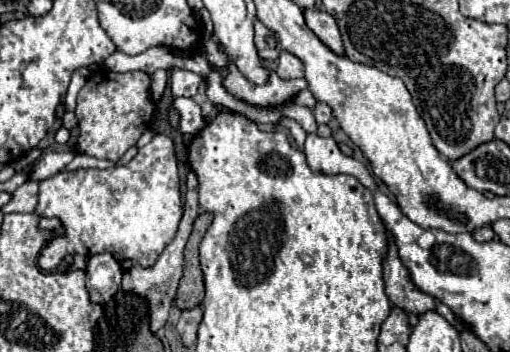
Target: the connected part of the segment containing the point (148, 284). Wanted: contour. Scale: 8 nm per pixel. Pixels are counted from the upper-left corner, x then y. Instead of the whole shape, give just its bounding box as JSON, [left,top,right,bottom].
[122,173,198,333]

